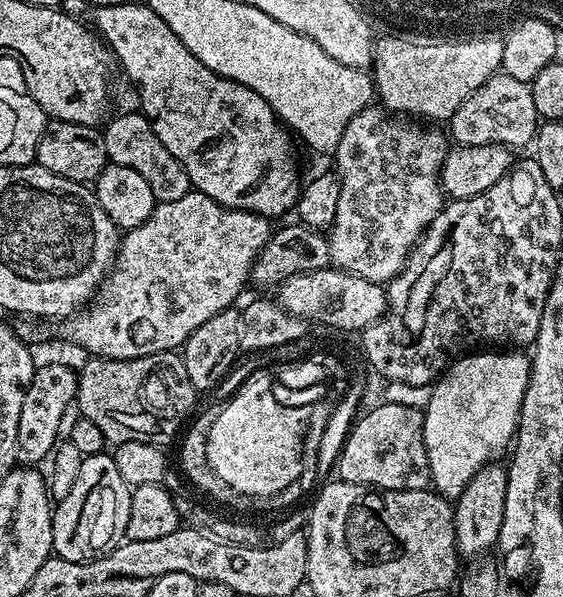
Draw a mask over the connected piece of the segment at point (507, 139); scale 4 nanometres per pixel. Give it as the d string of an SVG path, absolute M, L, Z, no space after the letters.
M500 71L477 87L477 91L473 91L473 95L469 95L461 107L457 107L449 122L449 137L455 145L530 146L540 124L537 107L533 107L530 84Z

